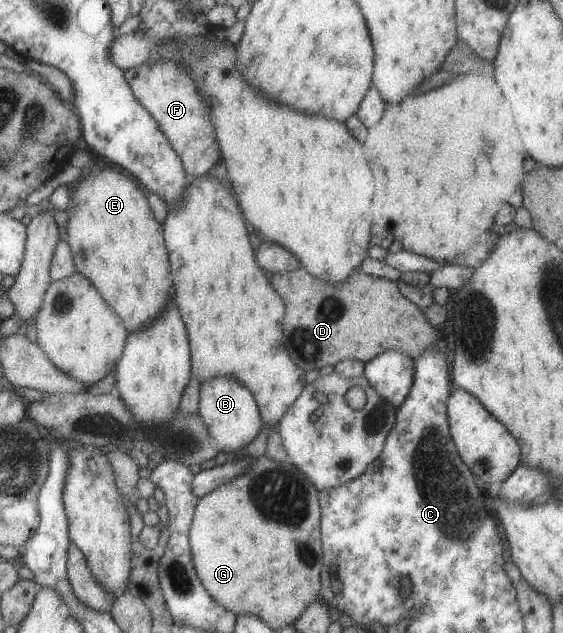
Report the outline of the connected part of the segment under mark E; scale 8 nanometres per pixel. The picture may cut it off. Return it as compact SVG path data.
M102 165L96 174L90 170L82 173L80 181L70 185L70 196L70 206L68 207L69 221L67 224L67 243L70 247L77 272L92 281L92 284L96 287L96 290L100 295L102 295L102 298L108 303L108 306L117 313L120 319L123 320L128 333L144 328L150 324L170 302L172 302L173 281L171 278L169 254L165 243L163 225L155 219L148 199L146 198L146 195L144 195L140 184L136 183L136 181L132 181L130 177L126 177L122 171L118 171L118 169L114 169L114 167L104 167Z

